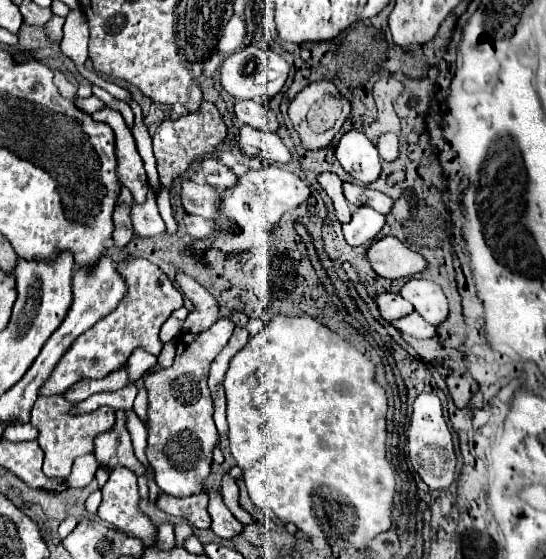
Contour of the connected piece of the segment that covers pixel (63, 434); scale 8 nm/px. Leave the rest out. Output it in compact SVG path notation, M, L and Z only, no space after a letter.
M62 394L58 396L38 396L32 412L30 412L30 424L38 430L36 438L40 448L44 450L44 474L48 478L60 478L66 480L72 472L72 464L78 456L92 454L92 444L96 434L106 432L114 424L114 408L100 406L94 412L86 414L72 414L72 408L76 404L64 400Z

